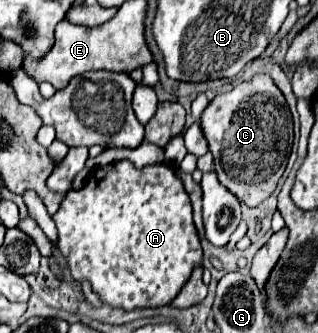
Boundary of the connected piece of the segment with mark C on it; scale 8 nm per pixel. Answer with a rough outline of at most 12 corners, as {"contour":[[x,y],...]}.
{"contour":[[269,75],[201,115],[215,173],[249,207],[277,187],[293,145]]}

